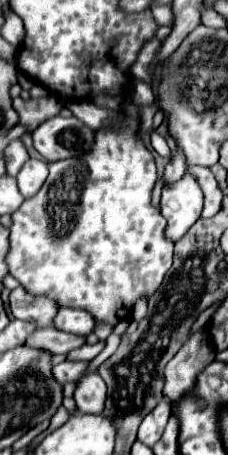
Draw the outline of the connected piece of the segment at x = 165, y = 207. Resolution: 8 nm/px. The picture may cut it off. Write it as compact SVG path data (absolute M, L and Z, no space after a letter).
M185 172L177 182L163 188L161 214L167 218L167 236L179 240L201 216L203 192L195 176Z

